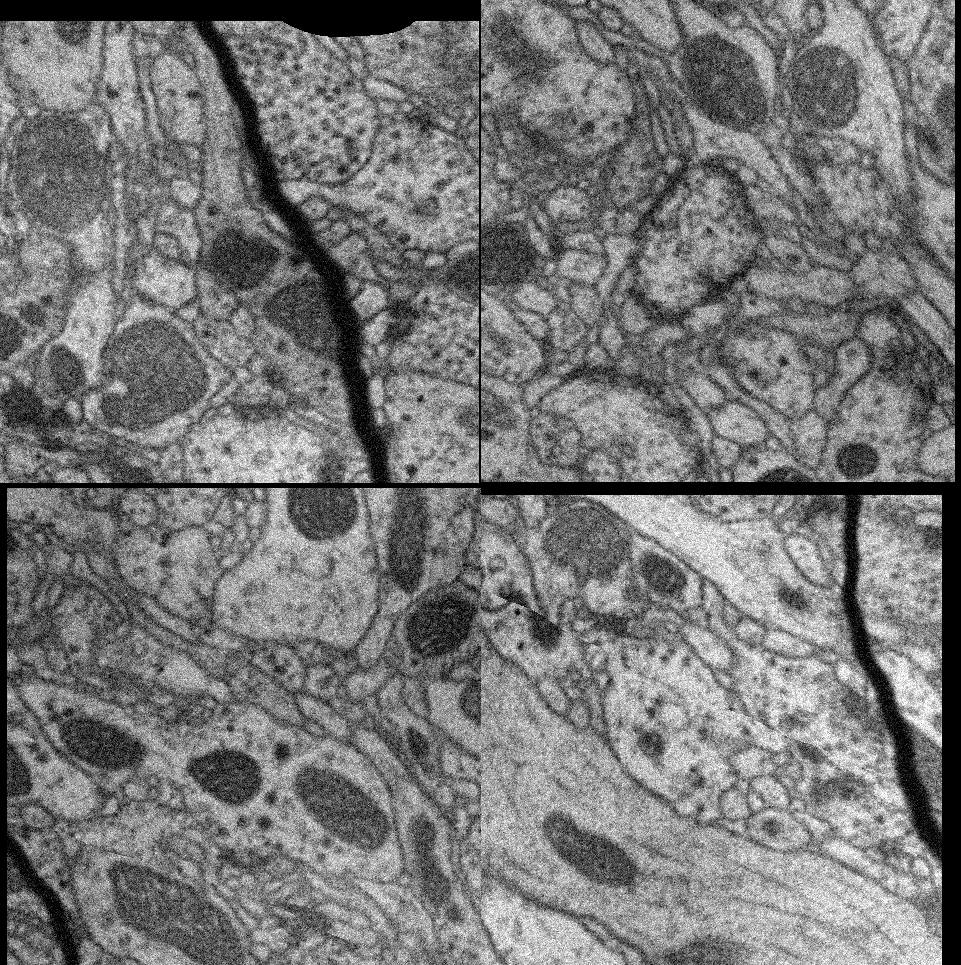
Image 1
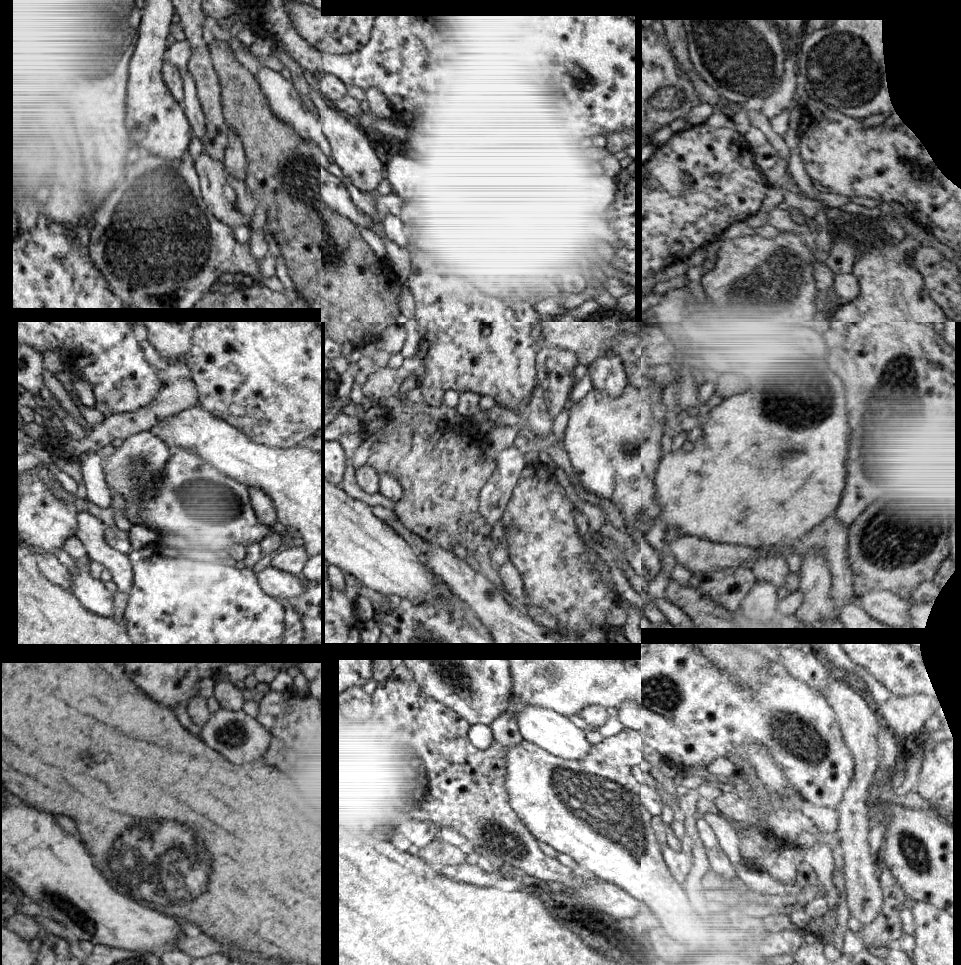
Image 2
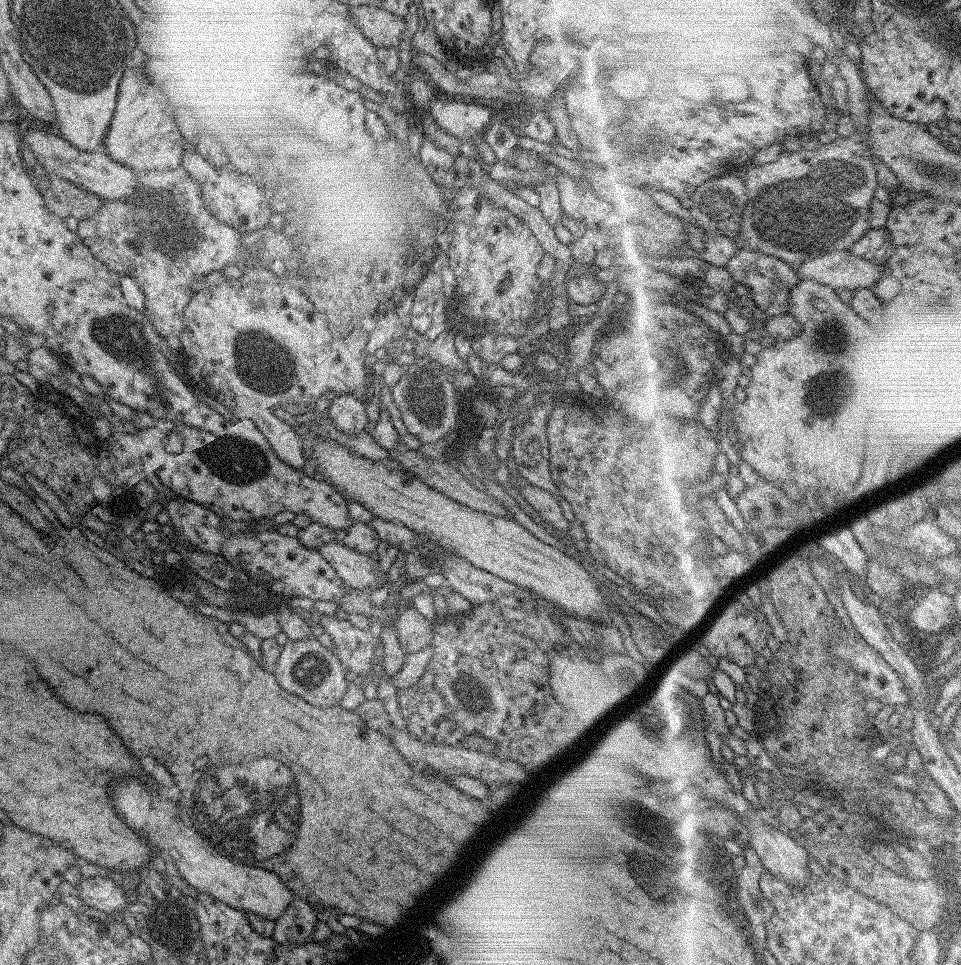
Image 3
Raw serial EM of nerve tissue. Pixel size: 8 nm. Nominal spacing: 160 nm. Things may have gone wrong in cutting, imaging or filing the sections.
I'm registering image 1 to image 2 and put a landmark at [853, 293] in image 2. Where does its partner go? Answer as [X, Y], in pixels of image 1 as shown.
[853, 376]

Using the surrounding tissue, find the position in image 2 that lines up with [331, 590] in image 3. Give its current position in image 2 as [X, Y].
[281, 633]

